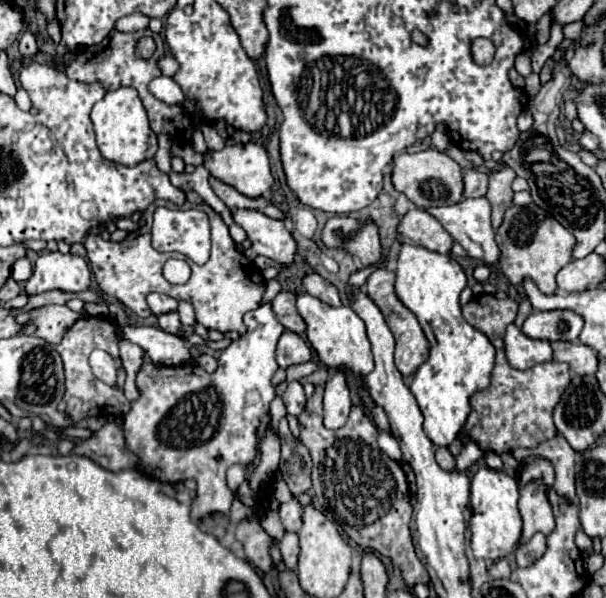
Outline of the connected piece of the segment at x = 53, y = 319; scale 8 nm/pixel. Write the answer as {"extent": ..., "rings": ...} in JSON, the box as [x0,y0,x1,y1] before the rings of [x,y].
{"extent":[17,305,81,345],"rings":[[[49,305],[49,307],[39,307],[35,311],[19,313],[17,321],[19,323],[35,323],[37,331],[35,335],[45,339],[47,343],[57,345],[67,329],[81,317],[81,313],[69,309],[67,305]]]}

